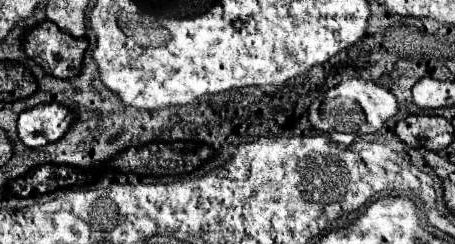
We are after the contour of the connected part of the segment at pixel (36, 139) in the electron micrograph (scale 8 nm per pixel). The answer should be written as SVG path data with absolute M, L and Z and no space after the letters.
M40 104L20 114L18 132L26 146L38 148L60 140L74 120L74 112L62 104Z

